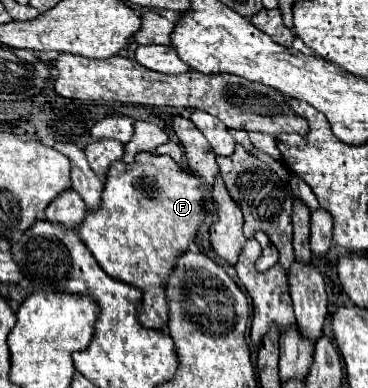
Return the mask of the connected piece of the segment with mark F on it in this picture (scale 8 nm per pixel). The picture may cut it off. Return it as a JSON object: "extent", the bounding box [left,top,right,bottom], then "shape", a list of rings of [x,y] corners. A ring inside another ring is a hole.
{"extent":[77,152,207,330],"shape":[[[141,152],[133,164],[117,162],[117,170],[113,170],[107,178],[103,190],[103,204],[97,212],[87,212],[83,224],[77,234],[85,242],[85,246],[93,252],[99,266],[115,280],[137,286],[143,290],[143,308],[139,312],[139,320],[145,328],[161,330],[167,324],[167,300],[161,298],[161,284],[167,284],[169,274],[177,266],[177,258],[189,250],[195,242],[199,226],[205,220],[205,200],[207,192],[203,190],[201,178],[183,170],[169,156]]]}

